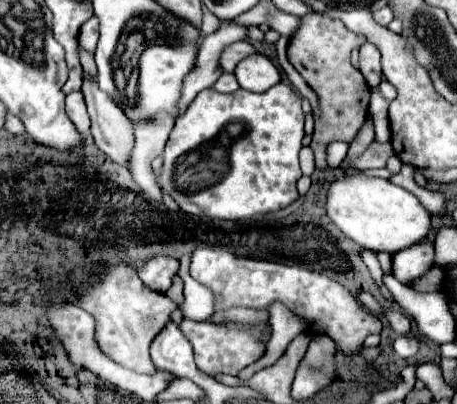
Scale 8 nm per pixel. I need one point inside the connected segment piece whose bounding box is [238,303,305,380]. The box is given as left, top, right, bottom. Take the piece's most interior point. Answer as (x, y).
(285, 325)

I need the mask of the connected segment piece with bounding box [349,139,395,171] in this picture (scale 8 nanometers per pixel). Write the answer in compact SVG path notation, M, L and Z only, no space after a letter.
M377 139L371 141L371 145L359 155L359 157L353 157L349 161L349 167L351 169L359 169L359 171L367 171L367 169L383 169L387 167L387 159L395 155L393 147L391 147L391 141L387 143L379 143Z

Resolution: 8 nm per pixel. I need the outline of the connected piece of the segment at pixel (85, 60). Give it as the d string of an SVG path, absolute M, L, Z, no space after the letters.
M79 45L79 59L81 59L83 71L87 73L89 77L96 77L97 67L94 61L94 56L91 55L91 53L87 53L87 51L83 51L81 45Z

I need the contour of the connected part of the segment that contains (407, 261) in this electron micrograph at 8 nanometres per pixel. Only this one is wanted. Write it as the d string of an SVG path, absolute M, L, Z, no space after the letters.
M431 241L411 245L411 249L401 249L393 255L393 275L403 283L411 285L421 275L435 267L435 249Z

